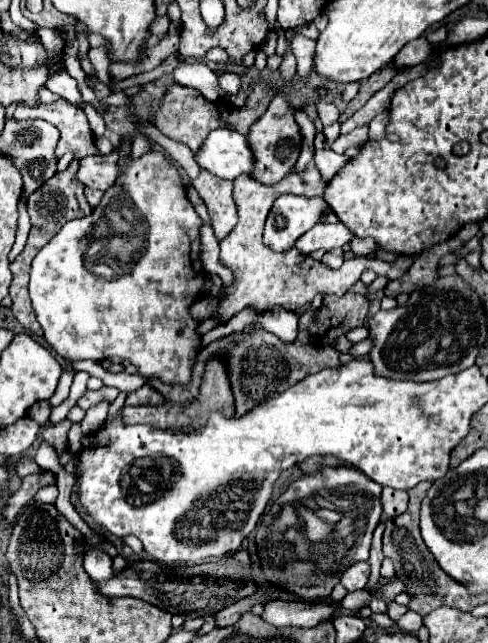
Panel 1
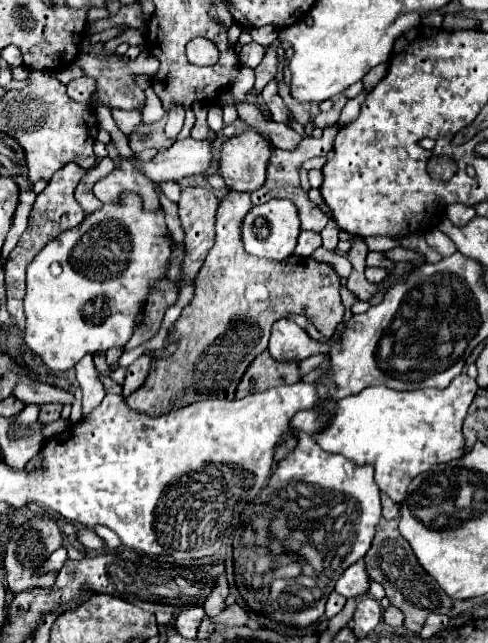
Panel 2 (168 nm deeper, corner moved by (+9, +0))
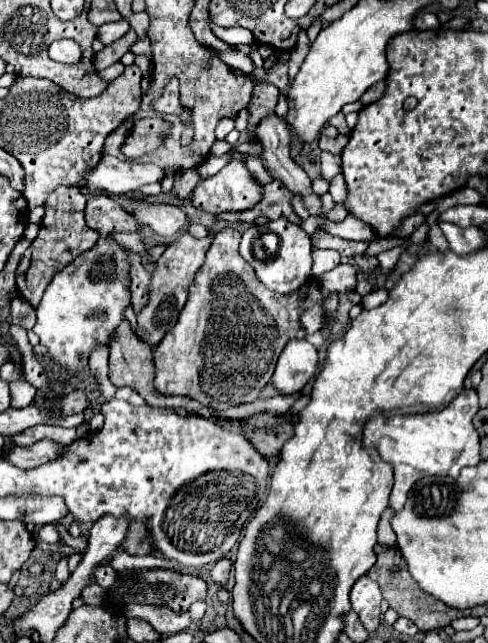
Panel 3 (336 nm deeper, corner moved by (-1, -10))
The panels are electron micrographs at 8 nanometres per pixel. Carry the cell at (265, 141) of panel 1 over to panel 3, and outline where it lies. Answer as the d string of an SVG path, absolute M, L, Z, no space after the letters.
M232 158L218 174L202 180L192 192L192 204L210 214L244 212L260 198L262 186L250 178L240 158Z

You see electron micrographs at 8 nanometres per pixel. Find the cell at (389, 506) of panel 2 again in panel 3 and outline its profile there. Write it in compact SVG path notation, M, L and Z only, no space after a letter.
M386 508L382 512L382 518L380 518L380 526L378 526L378 544L384 544L384 546L394 546L396 544L396 534L390 526L390 518L392 518L394 510L392 508Z

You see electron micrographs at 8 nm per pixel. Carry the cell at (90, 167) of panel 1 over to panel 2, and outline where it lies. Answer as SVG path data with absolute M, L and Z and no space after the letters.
M120 160L119 168L112 170L108 176L100 178L94 184L94 194L100 202L118 200L124 190L134 190L136 194L140 194L144 198L144 206L148 210L160 208L154 186L146 180L146 176L142 176L127 160Z

